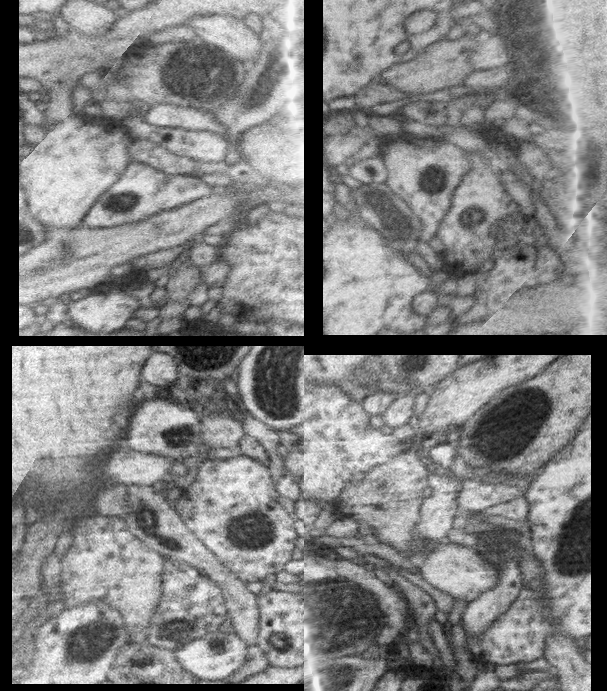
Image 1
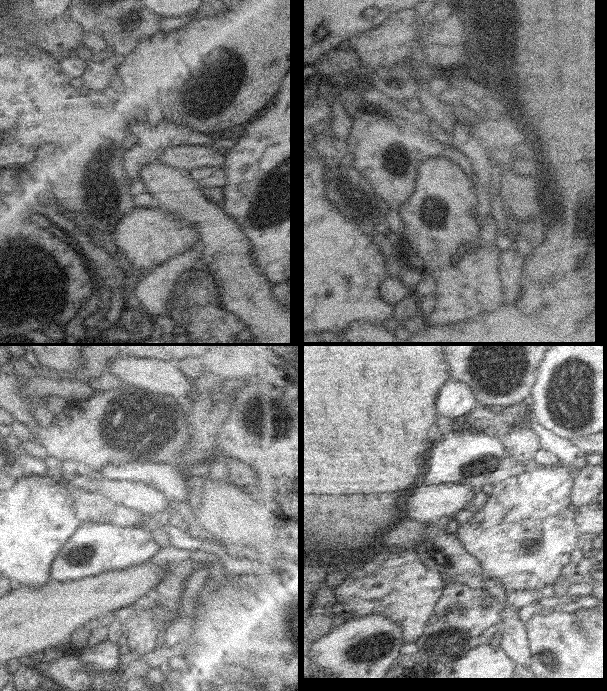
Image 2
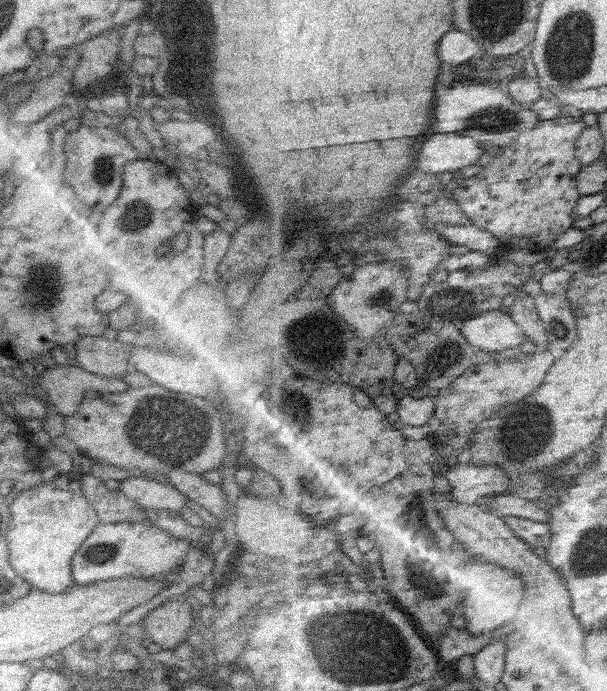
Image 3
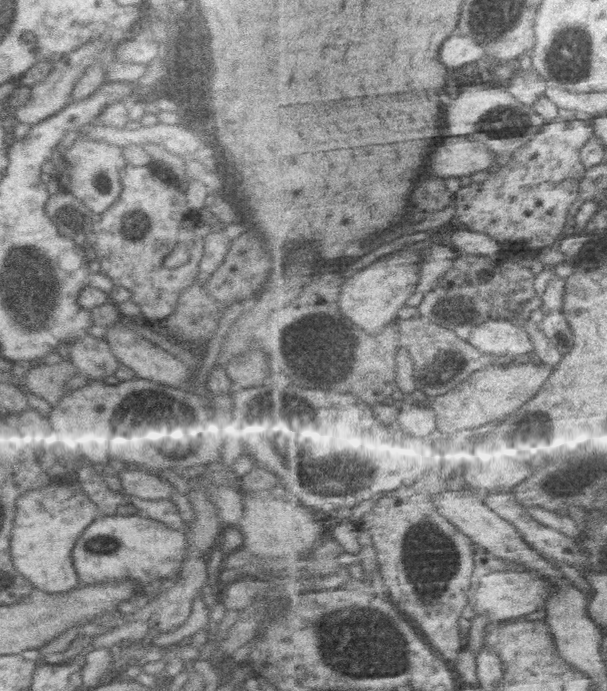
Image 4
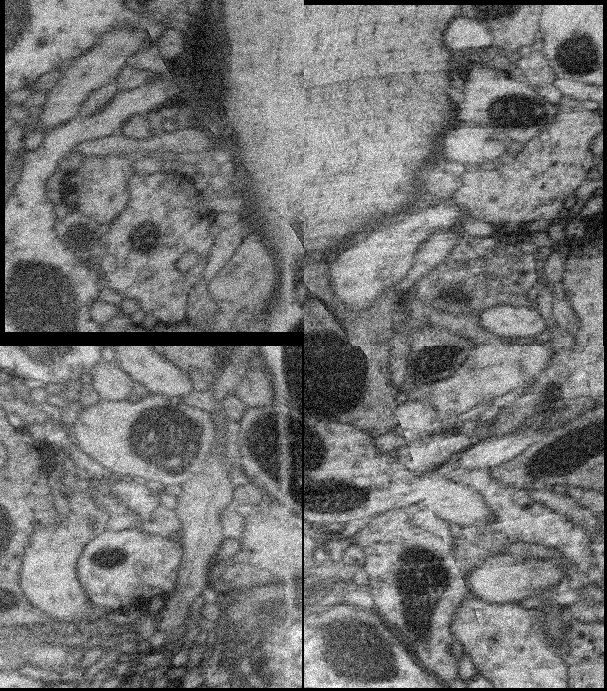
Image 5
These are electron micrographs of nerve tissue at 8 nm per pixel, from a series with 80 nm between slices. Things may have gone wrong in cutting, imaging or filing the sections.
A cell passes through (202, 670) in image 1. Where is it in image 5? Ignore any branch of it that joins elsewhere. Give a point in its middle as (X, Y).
(516, 322)

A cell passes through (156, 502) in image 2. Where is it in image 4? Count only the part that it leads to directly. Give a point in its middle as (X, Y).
(147, 486)

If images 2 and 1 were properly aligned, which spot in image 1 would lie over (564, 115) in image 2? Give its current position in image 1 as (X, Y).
(587, 103)

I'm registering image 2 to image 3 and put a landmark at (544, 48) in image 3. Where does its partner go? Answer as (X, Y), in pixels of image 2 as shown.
(546, 395)

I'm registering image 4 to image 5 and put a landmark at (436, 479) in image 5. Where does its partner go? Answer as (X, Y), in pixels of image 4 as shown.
(456, 487)

